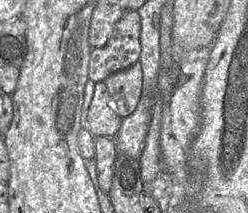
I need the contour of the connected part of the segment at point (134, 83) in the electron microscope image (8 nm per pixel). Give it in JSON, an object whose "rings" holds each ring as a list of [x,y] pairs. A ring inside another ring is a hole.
{"rings":[[[140,62],[108,76],[106,84],[111,102],[123,119],[131,115],[140,100],[143,85],[143,70]]]}

